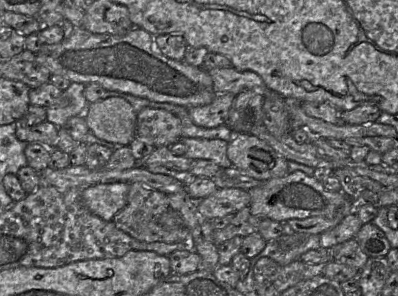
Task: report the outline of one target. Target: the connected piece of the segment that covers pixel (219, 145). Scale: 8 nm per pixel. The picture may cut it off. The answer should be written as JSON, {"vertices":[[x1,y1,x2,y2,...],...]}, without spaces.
{"vertices":[[182,137,179,141,187,148,184,155,187,158,211,160,222,168,232,167,227,155,228,142,223,139]]}

